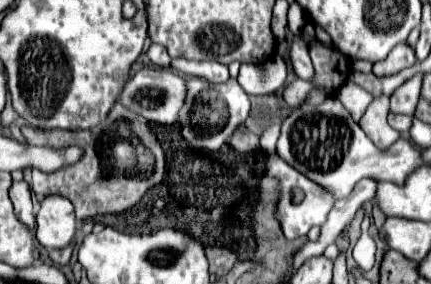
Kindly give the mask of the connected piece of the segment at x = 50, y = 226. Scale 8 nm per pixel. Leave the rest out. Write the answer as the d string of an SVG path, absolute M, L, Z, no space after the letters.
M47 195L37 213L37 241L47 249L59 249L71 243L75 235L75 213L69 199Z

